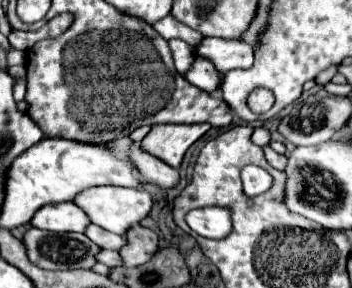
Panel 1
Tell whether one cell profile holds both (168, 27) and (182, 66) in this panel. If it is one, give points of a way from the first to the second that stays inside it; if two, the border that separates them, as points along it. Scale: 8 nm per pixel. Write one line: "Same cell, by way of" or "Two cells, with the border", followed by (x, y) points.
Two cells, with the border (168, 41), (172, 40), (173, 38), (181, 39), (196, 49)

